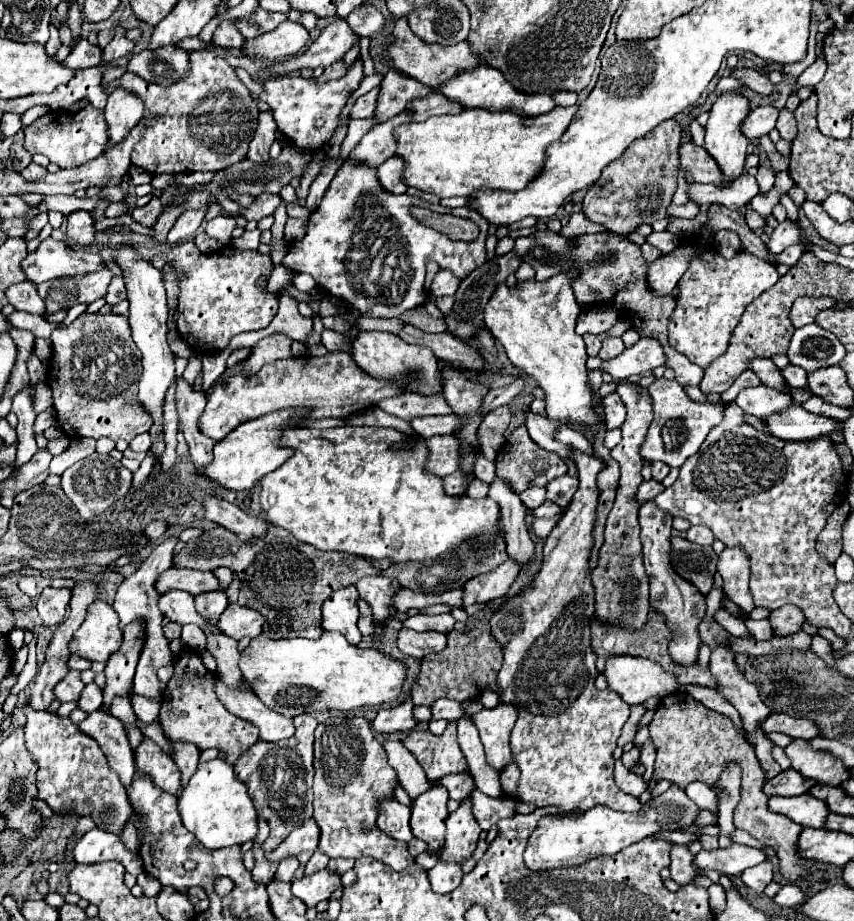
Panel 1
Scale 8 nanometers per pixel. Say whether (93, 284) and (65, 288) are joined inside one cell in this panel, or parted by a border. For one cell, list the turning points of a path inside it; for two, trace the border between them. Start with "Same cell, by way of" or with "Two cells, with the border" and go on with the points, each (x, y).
Same cell, by way of (79, 281)

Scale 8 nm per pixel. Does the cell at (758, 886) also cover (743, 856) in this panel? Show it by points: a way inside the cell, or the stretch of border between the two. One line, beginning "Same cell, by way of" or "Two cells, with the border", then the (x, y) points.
Two cells, with the border (738, 879), (738, 877), (742, 875), (742, 873), (746, 869), (749, 869), (750, 867), (755, 867), (756, 865), (763, 863), (767, 858)

